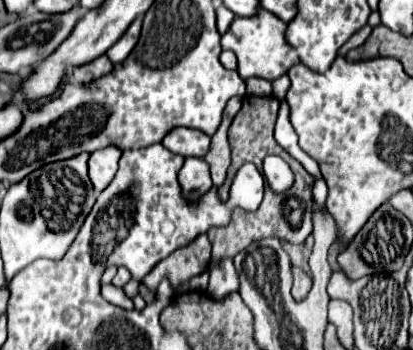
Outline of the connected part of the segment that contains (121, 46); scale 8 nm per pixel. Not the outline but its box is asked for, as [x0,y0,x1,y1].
[107,17,143,63]

